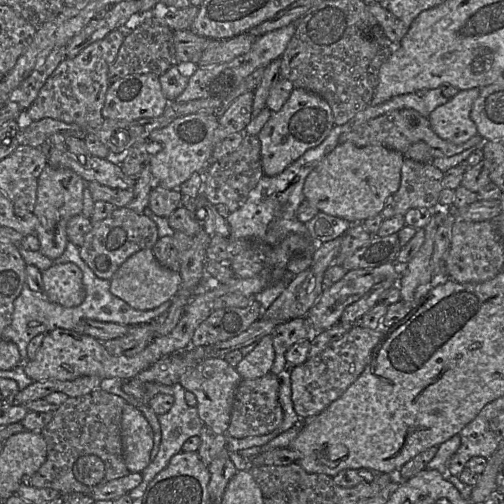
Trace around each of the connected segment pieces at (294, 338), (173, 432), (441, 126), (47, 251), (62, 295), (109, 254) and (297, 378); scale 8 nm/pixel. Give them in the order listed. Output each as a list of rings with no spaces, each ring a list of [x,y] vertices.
[[[305,317],[291,319],[275,327],[271,333],[275,351],[271,372],[278,375],[287,362],[285,359],[286,351],[293,344],[309,338],[311,334],[312,330]]]
[[[102,380],[100,388],[122,397],[127,403],[132,404],[136,408],[139,408],[141,405],[148,404],[149,400],[159,393],[170,394],[174,397],[174,404],[171,409],[162,415],[158,415],[161,427],[161,442],[158,453],[156,457],[150,461],[149,465],[143,470],[143,477],[141,483],[129,492],[131,498],[133,500],[136,500],[143,497],[148,484],[154,479],[154,477],[159,472],[161,472],[168,465],[170,459],[174,455],[182,452],[182,446],[185,441],[192,436],[199,436],[200,431],[205,424],[198,416],[197,407],[189,406],[187,404],[185,399],[186,390],[180,383],[175,383],[173,385],[164,385],[161,383],[146,383],[143,398],[136,399],[122,390],[122,382],[123,381]]]
[[[471,88],[459,90],[459,92],[449,99],[447,103],[435,108],[428,117],[433,131],[442,139],[454,144],[462,144],[471,137],[478,134],[477,126],[471,119],[471,109],[474,101],[479,97],[480,89]]]
[[[47,165],[39,176],[37,200],[34,214],[38,218],[37,229],[34,233],[40,241],[40,251],[46,257],[54,260],[59,258],[66,249],[69,239],[66,233],[67,223],[83,210],[83,192],[87,182],[68,168],[54,168]]]
[[[71,262],[53,264],[41,271],[47,298],[64,307],[76,307],[85,299],[81,269]]]
[[[117,207],[105,219],[93,224],[79,248],[83,261],[95,275],[111,280],[119,267],[136,252],[154,246],[159,239],[155,222],[142,212],[135,212],[128,207]]]
[[[354,325],[318,355],[294,367],[291,373],[292,402],[300,419],[316,416],[347,390],[364,371],[373,349],[382,339],[383,330]]]

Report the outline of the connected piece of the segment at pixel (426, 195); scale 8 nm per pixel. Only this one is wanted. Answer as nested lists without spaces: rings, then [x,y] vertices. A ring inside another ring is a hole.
[[[404,158],[399,189],[381,211],[383,220],[404,216],[410,209],[436,206],[443,189],[442,180],[443,172],[431,163]]]

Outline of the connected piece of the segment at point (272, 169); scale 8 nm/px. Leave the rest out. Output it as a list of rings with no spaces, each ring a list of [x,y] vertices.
[[[294,88],[278,112],[272,112],[258,138],[261,142],[261,164],[265,176],[276,176],[307,150],[318,146],[335,126],[332,109],[319,95]]]

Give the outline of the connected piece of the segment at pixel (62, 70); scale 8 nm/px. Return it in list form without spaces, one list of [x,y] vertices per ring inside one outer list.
[[[115,29],[103,39],[83,49],[74,58],[64,59],[47,79],[38,97],[26,111],[24,121],[53,118],[65,123],[76,124],[84,131],[99,126],[104,121],[102,108],[110,86],[108,72],[115,62],[124,42],[123,34]]]

